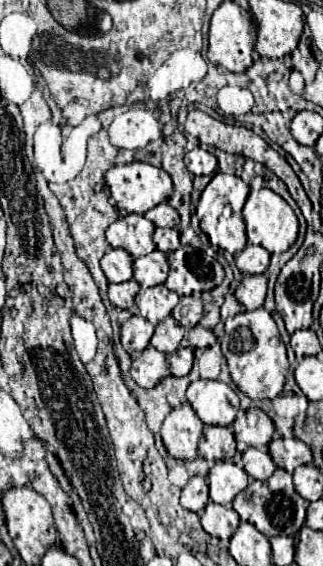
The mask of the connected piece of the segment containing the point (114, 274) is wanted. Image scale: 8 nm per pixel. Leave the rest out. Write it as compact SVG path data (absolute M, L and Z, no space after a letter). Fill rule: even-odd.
M109 247L101 259L101 269L109 283L125 283L133 277L133 257L125 253L125 249Z

